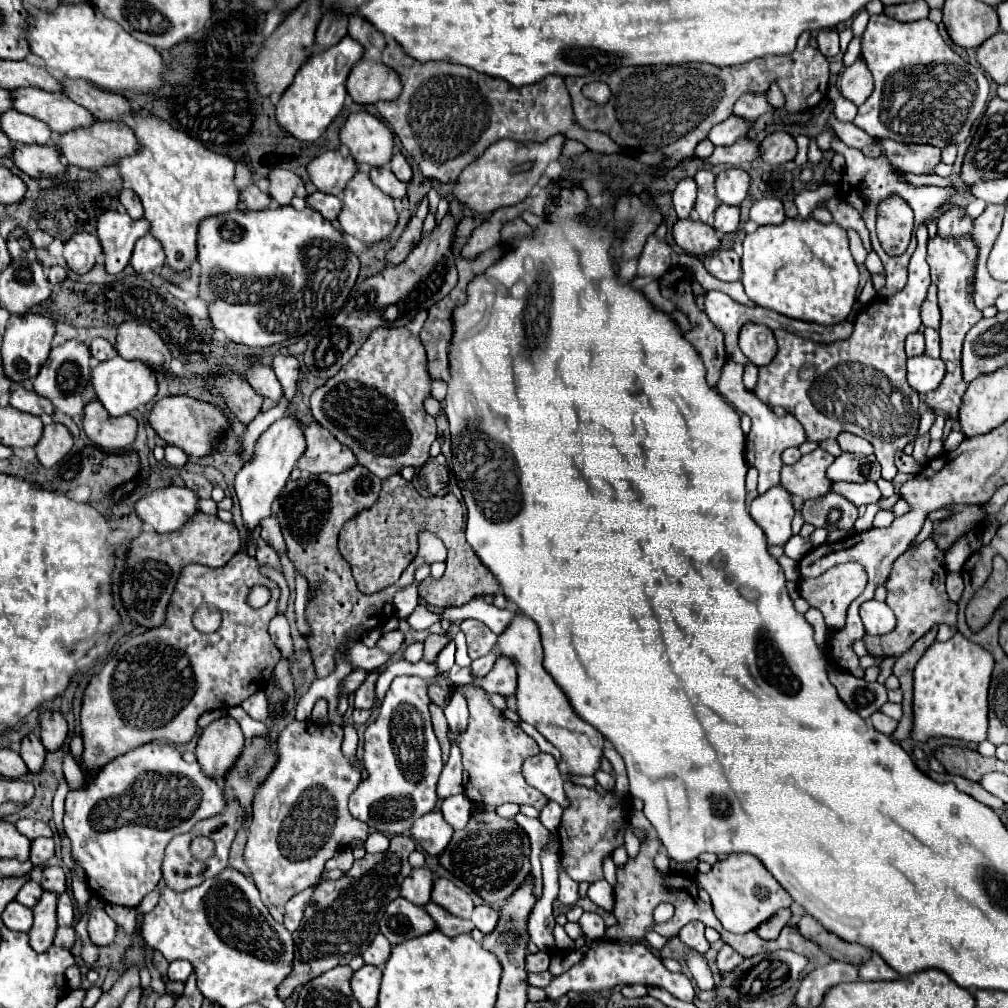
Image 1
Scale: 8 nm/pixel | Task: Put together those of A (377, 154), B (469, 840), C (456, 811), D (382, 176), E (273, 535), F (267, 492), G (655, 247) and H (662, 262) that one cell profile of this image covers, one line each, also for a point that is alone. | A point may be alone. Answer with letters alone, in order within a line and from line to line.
A
B
C
D
E
F
G H

